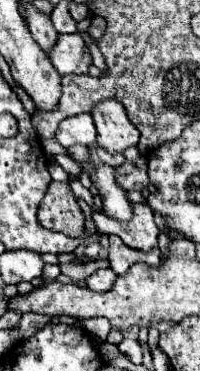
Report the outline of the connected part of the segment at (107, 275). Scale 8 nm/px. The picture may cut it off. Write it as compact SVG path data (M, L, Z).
M104 268L104 270L98 270L94 272L88 280L86 280L86 286L94 292L108 292L112 286L114 286L114 280L116 280L116 274L110 270L110 268Z

